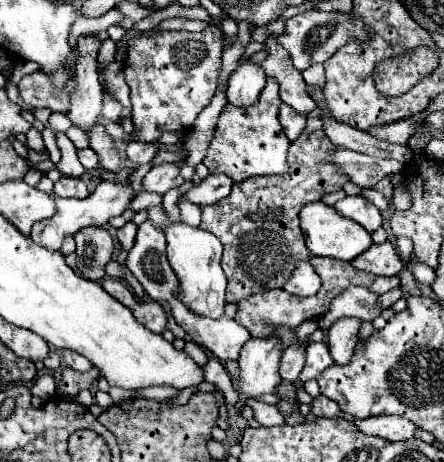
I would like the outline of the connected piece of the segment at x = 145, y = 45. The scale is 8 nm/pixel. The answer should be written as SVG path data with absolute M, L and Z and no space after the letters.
M215 26L201 32L159 32L137 36L129 42L125 80L131 88L135 142L157 142L165 132L185 134L193 128L199 112L211 102L223 60L223 34Z

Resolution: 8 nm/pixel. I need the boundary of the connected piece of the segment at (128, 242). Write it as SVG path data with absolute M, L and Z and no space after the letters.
M127 222L123 228L117 230L117 238L119 238L123 250L131 250L133 248L135 236L137 236L137 226L133 222Z

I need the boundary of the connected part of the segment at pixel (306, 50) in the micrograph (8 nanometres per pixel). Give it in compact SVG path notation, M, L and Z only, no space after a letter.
M333 10L333 12L325 12L325 14L319 14L319 12L303 12L303 14L297 14L293 18L287 20L287 26L285 26L285 32L277 36L277 42L283 44L283 48L289 52L291 56L291 62L297 70L305 70L309 68L311 64L315 62L325 62L329 56L333 56L343 44L351 42L351 40L369 40L369 32L367 32L367 24L363 24L361 18L353 16L353 12L345 14L345 12L339 12L339 10Z

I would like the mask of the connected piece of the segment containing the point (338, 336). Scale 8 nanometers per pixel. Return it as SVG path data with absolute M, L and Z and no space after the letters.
M341 318L329 328L327 342L329 342L329 352L335 364L345 366L351 362L355 346L357 346L359 328L361 328L359 318Z

